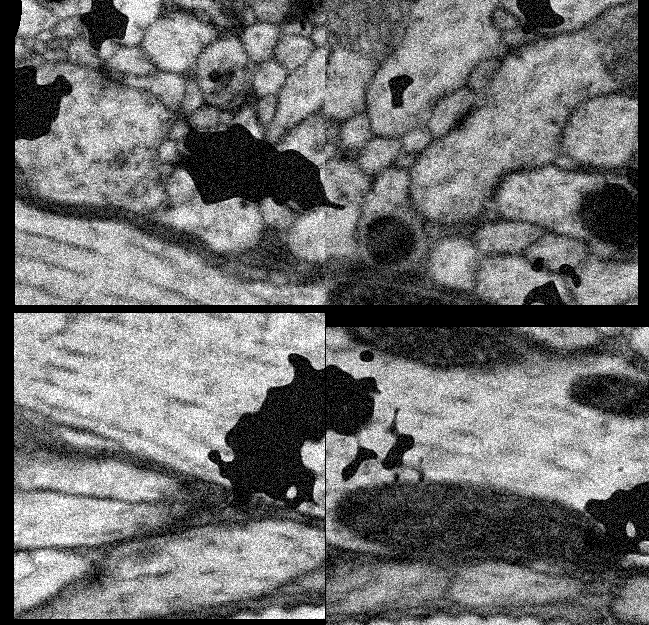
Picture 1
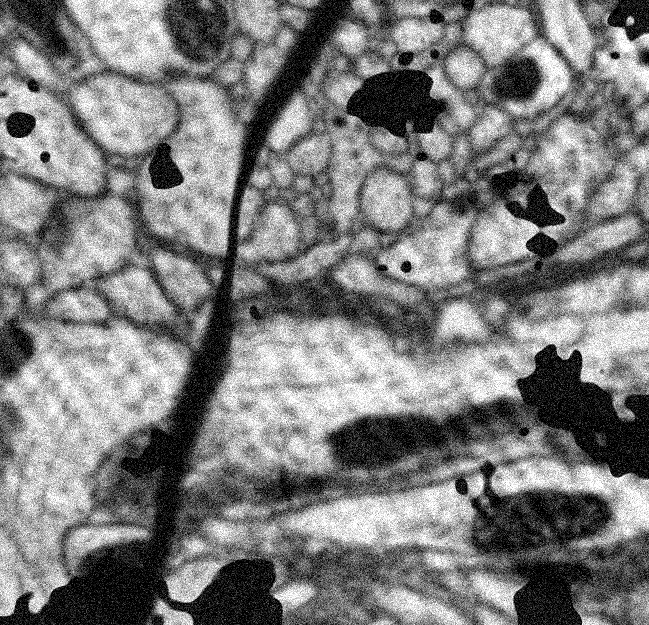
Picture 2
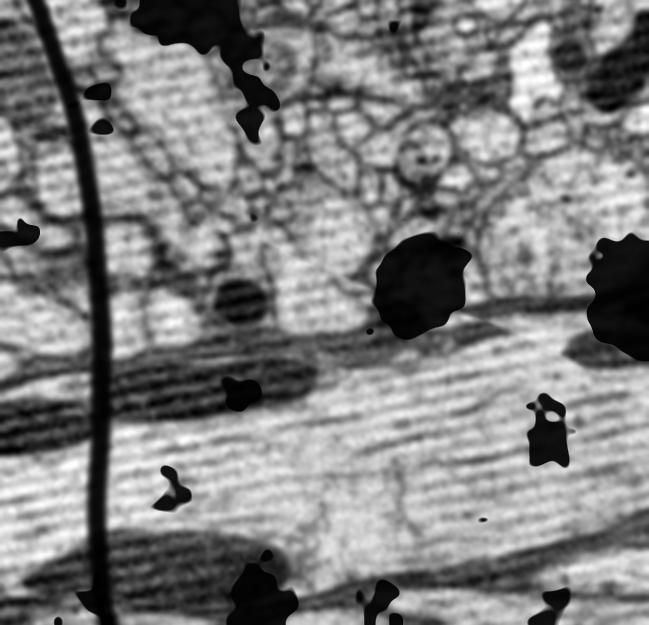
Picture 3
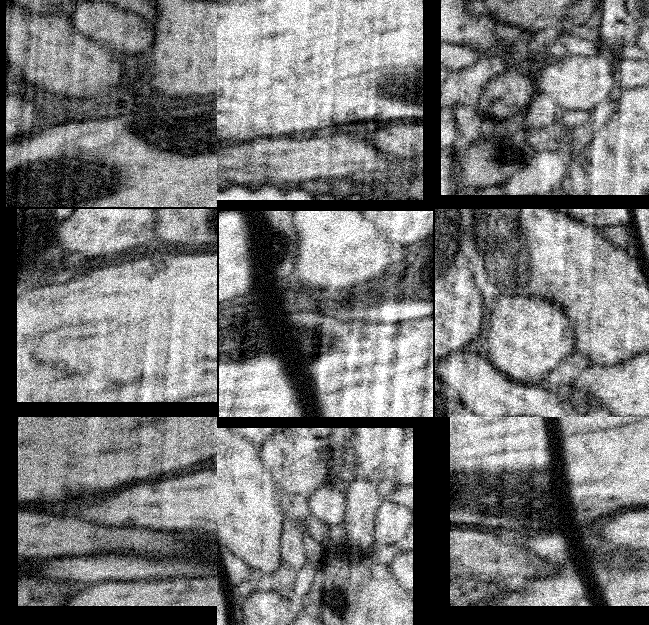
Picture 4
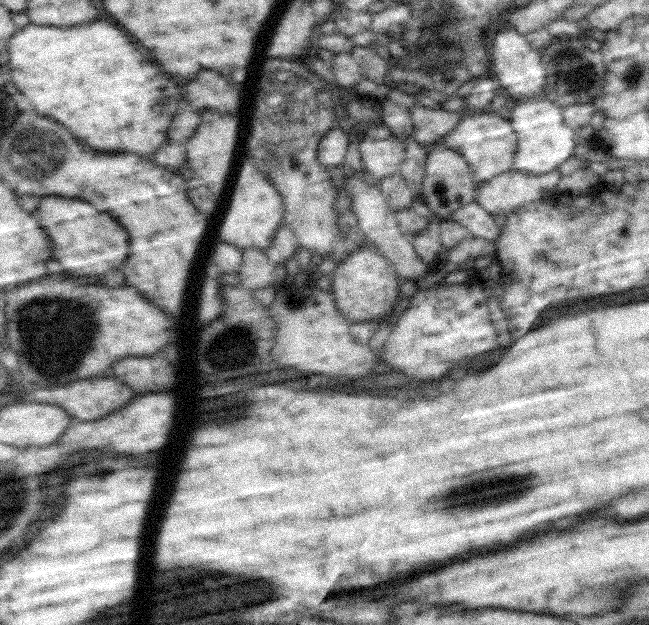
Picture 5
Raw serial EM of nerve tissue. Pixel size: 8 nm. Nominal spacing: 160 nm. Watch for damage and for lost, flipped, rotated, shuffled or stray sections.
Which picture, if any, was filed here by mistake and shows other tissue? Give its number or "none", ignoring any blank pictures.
none

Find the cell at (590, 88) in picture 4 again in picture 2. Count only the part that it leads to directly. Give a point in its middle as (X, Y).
(497, 32)

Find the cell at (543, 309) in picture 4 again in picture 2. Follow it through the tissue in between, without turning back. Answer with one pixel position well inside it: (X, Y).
(125, 115)

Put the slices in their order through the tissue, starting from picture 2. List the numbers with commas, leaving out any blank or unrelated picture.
2, 5, 1, 3, 4

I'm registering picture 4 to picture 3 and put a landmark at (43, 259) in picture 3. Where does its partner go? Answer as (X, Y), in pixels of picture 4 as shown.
(90, 7)

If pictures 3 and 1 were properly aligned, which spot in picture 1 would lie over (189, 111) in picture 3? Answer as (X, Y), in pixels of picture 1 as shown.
(429, 49)

